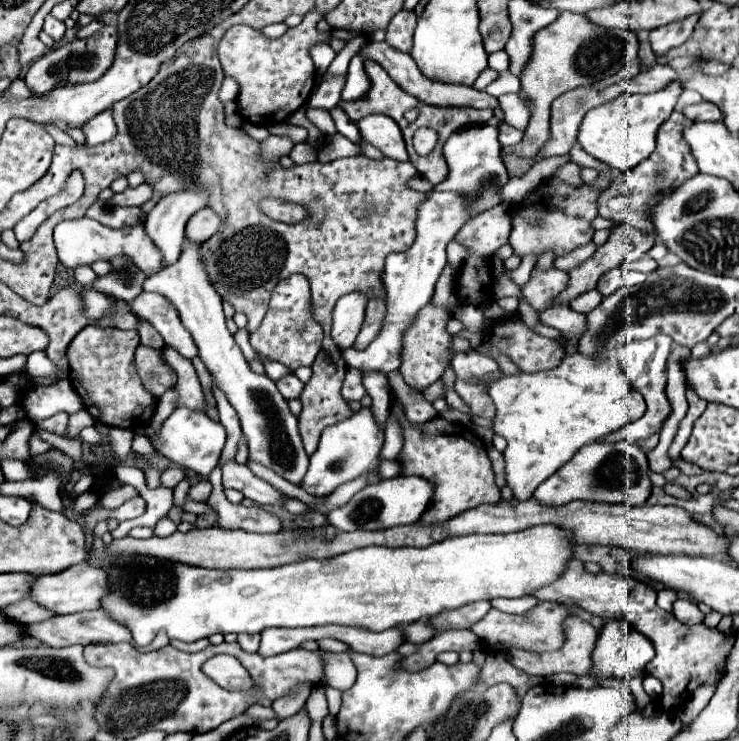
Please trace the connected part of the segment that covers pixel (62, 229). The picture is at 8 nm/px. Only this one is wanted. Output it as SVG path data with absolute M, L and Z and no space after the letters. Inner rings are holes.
M87 217L63 221L61 225L55 227L55 247L59 253L59 261L65 267L77 267L83 263L93 263L95 259L113 259L113 257L125 255L125 257L133 259L133 263L137 267L141 267L141 271L145 271L147 275L153 275L163 269L161 267L161 253L157 251L157 247L149 239L149 235L145 235L143 227L111 229L111 227L105 227L105 225L101 225L93 219L87 219Z

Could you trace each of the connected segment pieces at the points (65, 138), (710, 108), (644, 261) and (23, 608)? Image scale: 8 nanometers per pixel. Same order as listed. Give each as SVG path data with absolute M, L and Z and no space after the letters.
M43 125L43 129L47 129L47 131L53 135L53 139L55 139L57 143L61 143L61 145L71 145L71 143L73 143L73 139L71 139L63 129L59 129L57 125L53 125L53 127Z
M701 101L699 105L689 105L683 109L683 113L693 121L723 121L721 109L709 101Z
M641 257L641 259L637 259L637 261L631 261L631 263L625 263L625 265L621 265L623 269L633 269L633 271L641 271L641 273L651 273L651 271L655 271L659 265L651 259L651 257Z
M23 599L23 601L15 603L15 605L5 607L3 611L5 611L5 615L7 615L9 619L15 619L15 621L19 621L19 623L23 623L23 625L41 623L41 621L45 621L45 619L49 619L49 617L55 615L53 611L49 611L49 609L45 609L43 605L35 603L33 599Z

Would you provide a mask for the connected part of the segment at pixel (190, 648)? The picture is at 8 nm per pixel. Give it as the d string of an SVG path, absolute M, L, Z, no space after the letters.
M199 639L199 641L193 641L193 643L183 643L183 641L171 641L173 647L181 649L181 651L187 651L187 653L195 653L195 651L201 651L209 645L209 639Z

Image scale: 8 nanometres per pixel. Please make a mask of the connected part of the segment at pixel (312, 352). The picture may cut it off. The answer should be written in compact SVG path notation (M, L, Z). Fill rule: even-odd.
M295 273L283 281L277 283L277 287L271 293L269 309L255 333L251 333L251 345L267 359L279 361L289 371L295 371L303 365L311 365L315 361L315 355L319 353L321 347L321 337L323 331L317 323L311 321L311 289L309 281L305 275ZM309 329L309 331L303 331Z

